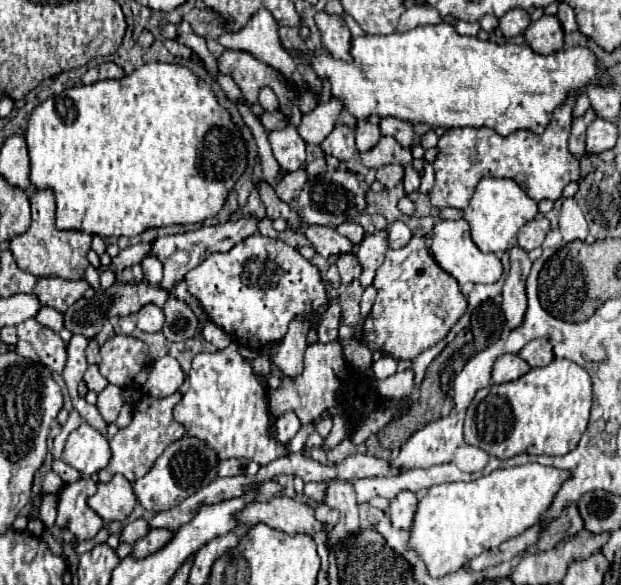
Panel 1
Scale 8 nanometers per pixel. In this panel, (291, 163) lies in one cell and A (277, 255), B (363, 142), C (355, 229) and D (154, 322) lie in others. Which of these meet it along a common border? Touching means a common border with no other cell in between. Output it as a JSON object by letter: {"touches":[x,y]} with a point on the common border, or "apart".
{"A":"apart","B":"apart","C":"apart","D":"apart"}

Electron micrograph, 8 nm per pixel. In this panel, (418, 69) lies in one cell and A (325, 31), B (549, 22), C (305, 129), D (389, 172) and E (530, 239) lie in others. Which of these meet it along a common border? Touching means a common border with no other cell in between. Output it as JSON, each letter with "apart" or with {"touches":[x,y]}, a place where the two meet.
{"A":{"touches":[338,57]},"B":{"touches":[540,53]},"C":{"touches":[339,101]},"D":"apart","E":"apart"}

